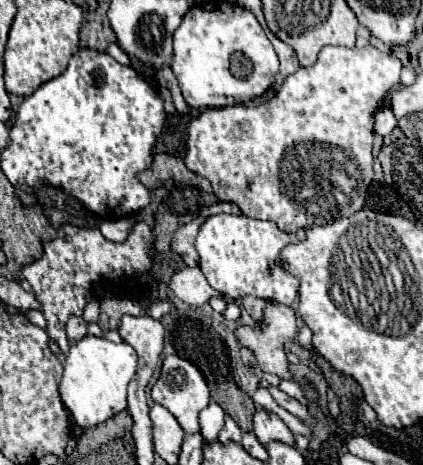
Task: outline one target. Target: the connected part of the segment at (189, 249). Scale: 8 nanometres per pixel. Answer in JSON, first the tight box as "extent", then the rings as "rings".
{"extent":[171,202,239,266],"rings":[[[217,202],[217,204],[213,204],[213,206],[201,208],[199,216],[197,216],[191,224],[181,226],[181,228],[177,230],[177,234],[175,234],[175,240],[173,240],[171,248],[173,248],[177,254],[183,256],[183,260],[185,260],[187,266],[197,266],[197,262],[199,262],[199,254],[197,254],[197,250],[195,250],[195,238],[197,238],[197,234],[199,234],[201,224],[203,224],[213,212],[231,212],[231,214],[235,212],[235,214],[239,214],[233,204],[229,204],[229,202]]]}

